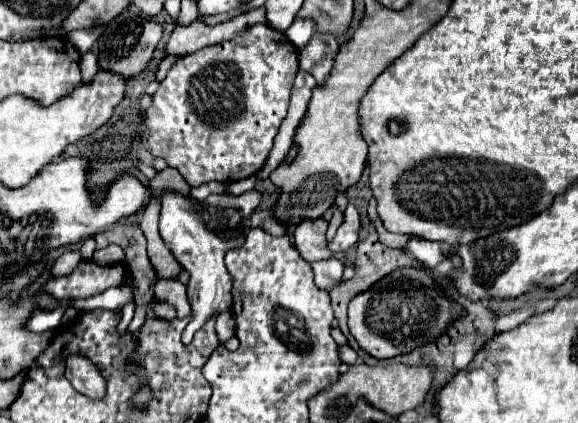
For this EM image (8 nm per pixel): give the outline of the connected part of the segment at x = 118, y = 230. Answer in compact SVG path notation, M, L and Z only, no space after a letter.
M118 222L118 224L112 226L112 228L100 230L100 232L94 236L94 240L96 240L96 250L102 250L102 248L106 248L106 246L110 246L110 244L118 244L118 246L122 246L124 252L126 252L124 264L126 264L126 270L128 270L128 278L130 278L130 282L132 282L134 298L136 298L136 314L134 314L128 330L130 330L132 334L136 334L136 332L142 328L142 324L146 322L146 310L148 310L148 304L150 304L152 298L154 298L154 282L156 282L156 272L154 272L154 268L150 266L148 256L146 256L146 238L144 238L144 234L142 234L142 230L140 230L138 224Z

